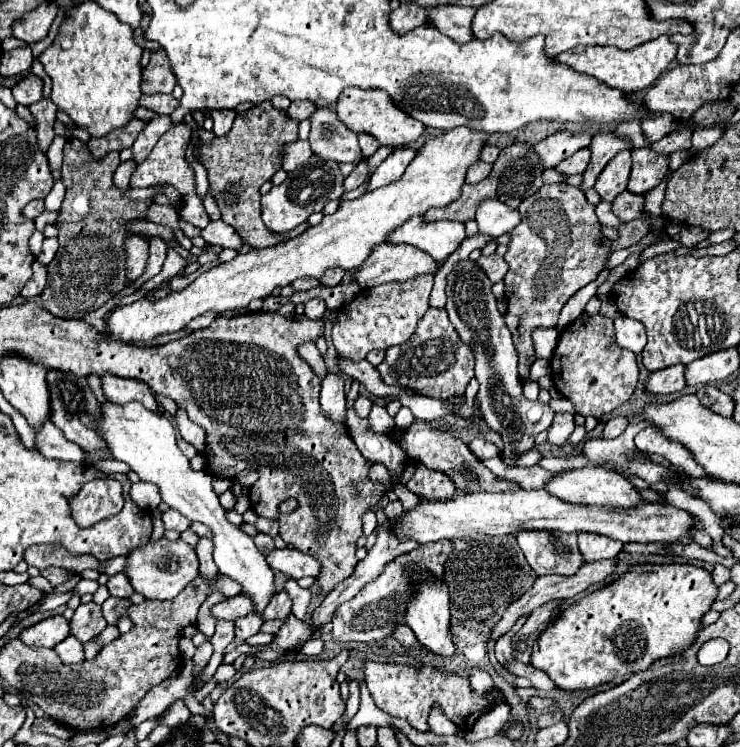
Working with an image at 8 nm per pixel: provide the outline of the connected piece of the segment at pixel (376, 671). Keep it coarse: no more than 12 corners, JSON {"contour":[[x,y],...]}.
{"contour":[[365,663],[379,709],[429,731],[433,703],[459,729],[505,703],[439,667]]}

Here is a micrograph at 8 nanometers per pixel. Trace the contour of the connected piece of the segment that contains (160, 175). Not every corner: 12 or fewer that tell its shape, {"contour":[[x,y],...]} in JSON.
{"contour":[[185,123],[157,141],[131,187],[167,183],[185,201],[181,219],[209,223],[185,161],[193,135]]}

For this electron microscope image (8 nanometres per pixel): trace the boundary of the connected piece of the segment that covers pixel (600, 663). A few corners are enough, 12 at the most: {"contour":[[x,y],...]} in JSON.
{"contour":[[635,565],[561,613],[531,665],[593,689],[687,649],[717,585]]}

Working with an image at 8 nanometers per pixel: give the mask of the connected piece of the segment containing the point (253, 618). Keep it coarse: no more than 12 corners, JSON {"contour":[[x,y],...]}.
{"contour":[[257,613],[235,621],[239,641],[259,633],[263,617]]}

